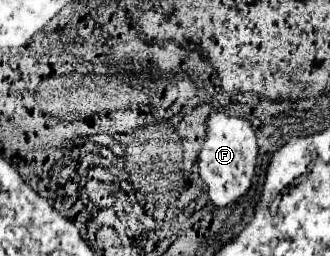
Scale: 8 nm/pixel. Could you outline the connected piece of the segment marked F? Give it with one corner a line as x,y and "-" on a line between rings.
211,113
205,121
205,141
199,151
199,175
207,185
209,199
215,207
225,207
237,201
251,187
253,171
257,165
257,143
251,123
239,117
229,117
225,113

